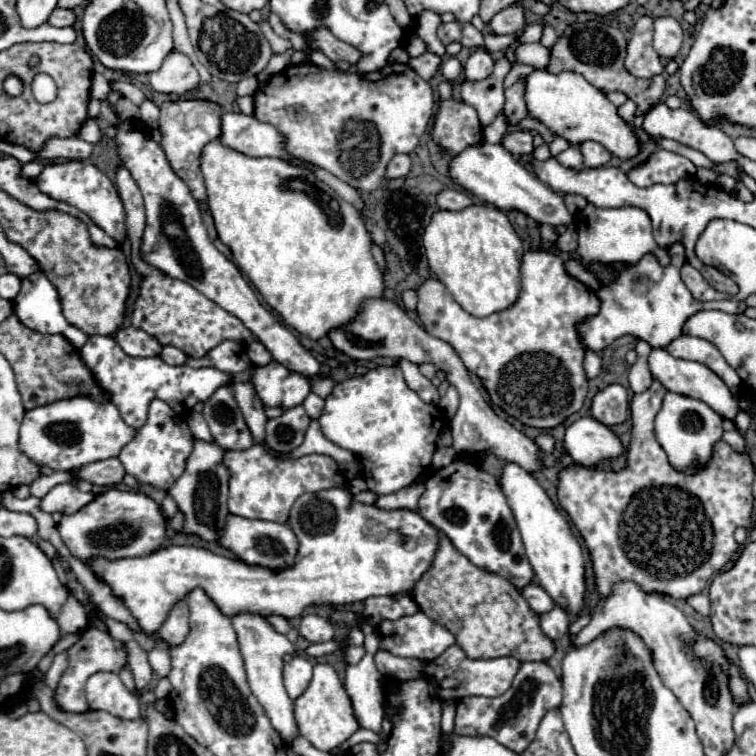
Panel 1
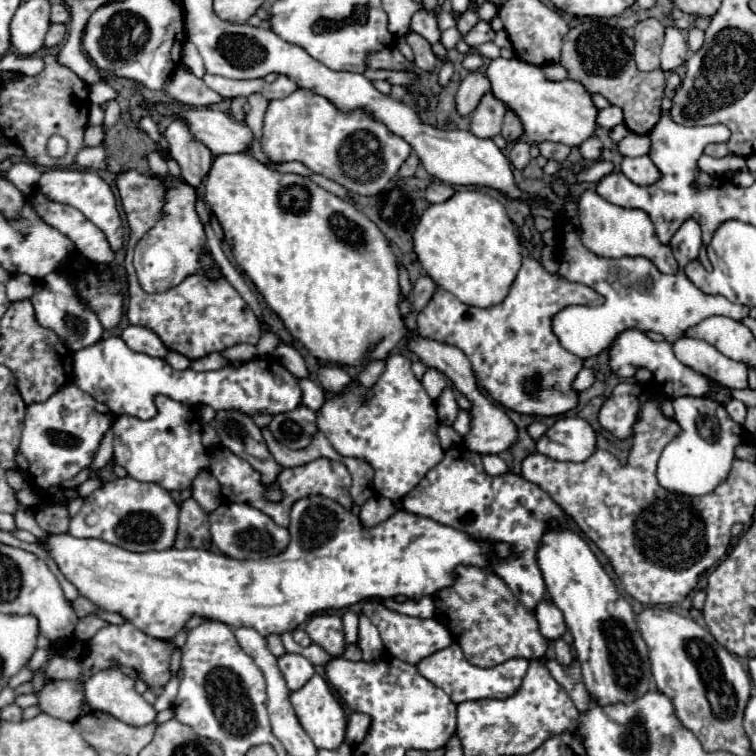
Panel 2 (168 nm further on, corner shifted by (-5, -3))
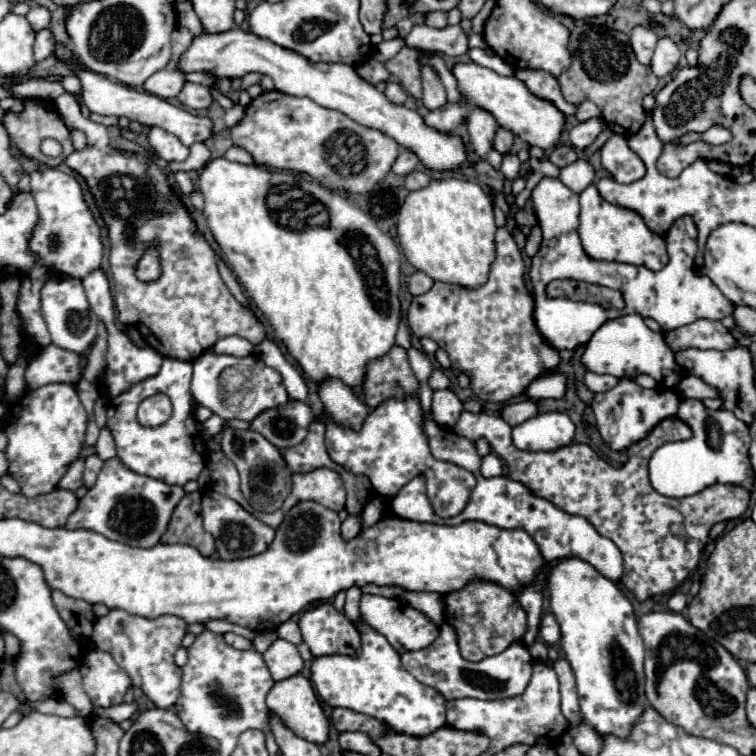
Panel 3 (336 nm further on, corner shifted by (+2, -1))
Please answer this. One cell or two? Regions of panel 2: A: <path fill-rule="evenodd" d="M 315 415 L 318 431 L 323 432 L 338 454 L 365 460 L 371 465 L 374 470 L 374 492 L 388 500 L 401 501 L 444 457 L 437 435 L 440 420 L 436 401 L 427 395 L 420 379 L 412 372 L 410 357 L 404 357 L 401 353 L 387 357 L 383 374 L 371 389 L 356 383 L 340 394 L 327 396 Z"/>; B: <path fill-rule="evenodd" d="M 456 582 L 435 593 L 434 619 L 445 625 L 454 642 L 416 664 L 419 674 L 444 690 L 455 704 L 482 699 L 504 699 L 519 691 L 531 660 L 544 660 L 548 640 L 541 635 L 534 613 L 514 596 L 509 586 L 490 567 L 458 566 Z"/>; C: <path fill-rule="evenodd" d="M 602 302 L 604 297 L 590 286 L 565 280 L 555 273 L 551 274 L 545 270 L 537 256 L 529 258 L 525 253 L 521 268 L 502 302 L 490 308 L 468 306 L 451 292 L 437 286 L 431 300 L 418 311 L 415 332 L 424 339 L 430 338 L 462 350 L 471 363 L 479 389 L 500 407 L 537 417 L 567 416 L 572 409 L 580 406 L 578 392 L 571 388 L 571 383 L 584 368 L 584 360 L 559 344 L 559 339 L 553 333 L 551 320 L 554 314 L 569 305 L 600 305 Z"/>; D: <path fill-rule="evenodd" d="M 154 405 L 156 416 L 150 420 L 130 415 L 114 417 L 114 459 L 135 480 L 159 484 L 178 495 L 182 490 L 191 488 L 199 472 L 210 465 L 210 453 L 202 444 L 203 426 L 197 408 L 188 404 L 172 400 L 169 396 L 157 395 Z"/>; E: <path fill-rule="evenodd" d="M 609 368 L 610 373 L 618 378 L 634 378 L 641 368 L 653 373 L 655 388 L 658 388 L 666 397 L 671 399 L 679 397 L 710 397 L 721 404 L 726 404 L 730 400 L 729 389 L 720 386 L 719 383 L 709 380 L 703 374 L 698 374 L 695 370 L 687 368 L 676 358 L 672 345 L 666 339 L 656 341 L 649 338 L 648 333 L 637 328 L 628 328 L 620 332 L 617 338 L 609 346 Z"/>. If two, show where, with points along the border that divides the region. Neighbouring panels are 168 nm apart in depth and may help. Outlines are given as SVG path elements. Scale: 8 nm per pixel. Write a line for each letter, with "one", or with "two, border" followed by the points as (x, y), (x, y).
A: one
B: two, border (454, 640), (464, 657), (470, 663), (481, 667), (496, 665), (513, 657), (530, 660)
C: one
D: one
E: one

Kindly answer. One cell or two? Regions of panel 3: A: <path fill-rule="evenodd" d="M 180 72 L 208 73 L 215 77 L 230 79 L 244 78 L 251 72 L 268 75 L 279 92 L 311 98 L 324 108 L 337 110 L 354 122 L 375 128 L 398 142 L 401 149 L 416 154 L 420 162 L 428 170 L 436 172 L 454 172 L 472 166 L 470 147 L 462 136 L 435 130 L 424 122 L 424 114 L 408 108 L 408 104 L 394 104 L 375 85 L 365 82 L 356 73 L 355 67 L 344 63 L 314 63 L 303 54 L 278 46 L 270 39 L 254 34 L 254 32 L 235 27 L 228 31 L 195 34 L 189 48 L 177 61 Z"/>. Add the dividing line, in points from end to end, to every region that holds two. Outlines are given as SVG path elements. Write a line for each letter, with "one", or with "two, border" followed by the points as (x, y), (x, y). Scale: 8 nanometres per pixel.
A: one

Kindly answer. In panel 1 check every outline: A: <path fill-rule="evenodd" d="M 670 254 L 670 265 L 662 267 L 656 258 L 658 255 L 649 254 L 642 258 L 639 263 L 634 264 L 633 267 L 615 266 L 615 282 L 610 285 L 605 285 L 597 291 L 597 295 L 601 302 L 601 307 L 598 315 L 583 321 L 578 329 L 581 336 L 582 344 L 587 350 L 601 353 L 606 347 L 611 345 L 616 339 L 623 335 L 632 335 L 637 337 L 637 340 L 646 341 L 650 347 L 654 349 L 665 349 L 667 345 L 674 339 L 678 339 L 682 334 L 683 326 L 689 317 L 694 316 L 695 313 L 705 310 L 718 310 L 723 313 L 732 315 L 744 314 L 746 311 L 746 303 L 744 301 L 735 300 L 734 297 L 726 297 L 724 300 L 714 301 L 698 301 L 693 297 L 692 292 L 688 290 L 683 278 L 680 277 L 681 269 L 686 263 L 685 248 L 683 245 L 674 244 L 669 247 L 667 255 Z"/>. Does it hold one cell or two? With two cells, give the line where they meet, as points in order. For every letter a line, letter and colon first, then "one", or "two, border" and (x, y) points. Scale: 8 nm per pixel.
A: one

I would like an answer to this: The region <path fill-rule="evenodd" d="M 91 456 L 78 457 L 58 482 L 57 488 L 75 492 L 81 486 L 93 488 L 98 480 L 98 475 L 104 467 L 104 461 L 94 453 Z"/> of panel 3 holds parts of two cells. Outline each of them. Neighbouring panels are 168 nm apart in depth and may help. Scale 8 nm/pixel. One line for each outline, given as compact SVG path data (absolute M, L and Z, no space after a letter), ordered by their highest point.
M90 453L91 456L84 456L85 468L83 470L83 486L90 489L98 480L98 475L104 467L104 461L94 453Z
M84 456L78 457L73 464L70 465L69 469L64 474L64 477L58 482L57 488L62 490L70 490L75 492L83 486L83 470L85 468Z

